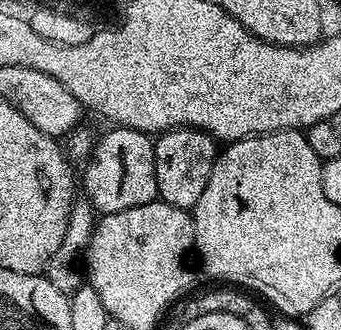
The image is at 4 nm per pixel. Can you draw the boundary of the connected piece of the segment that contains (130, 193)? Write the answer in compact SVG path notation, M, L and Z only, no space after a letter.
M115 125L95 141L84 166L86 171L80 174L80 186L86 189L85 199L99 215L124 212L158 198L154 138L149 134Z

